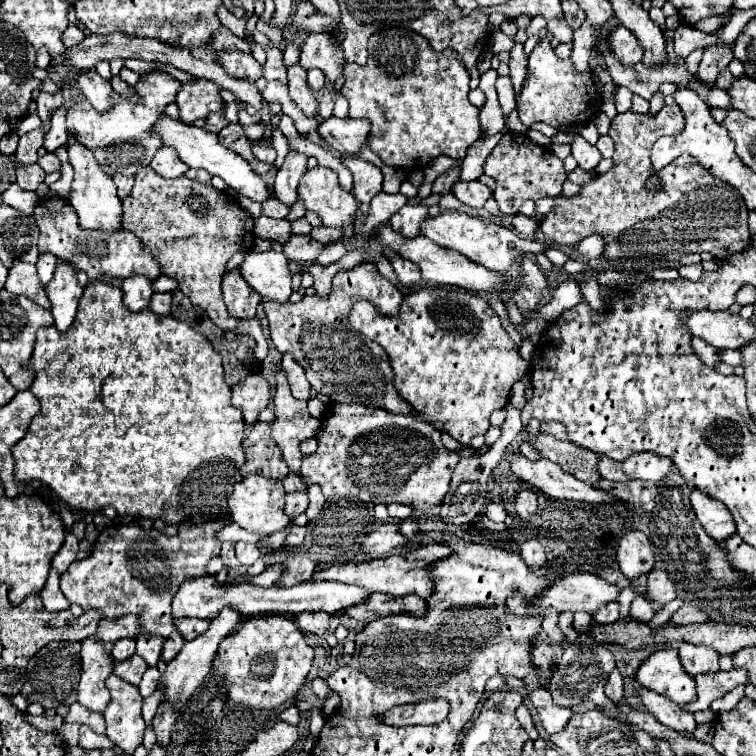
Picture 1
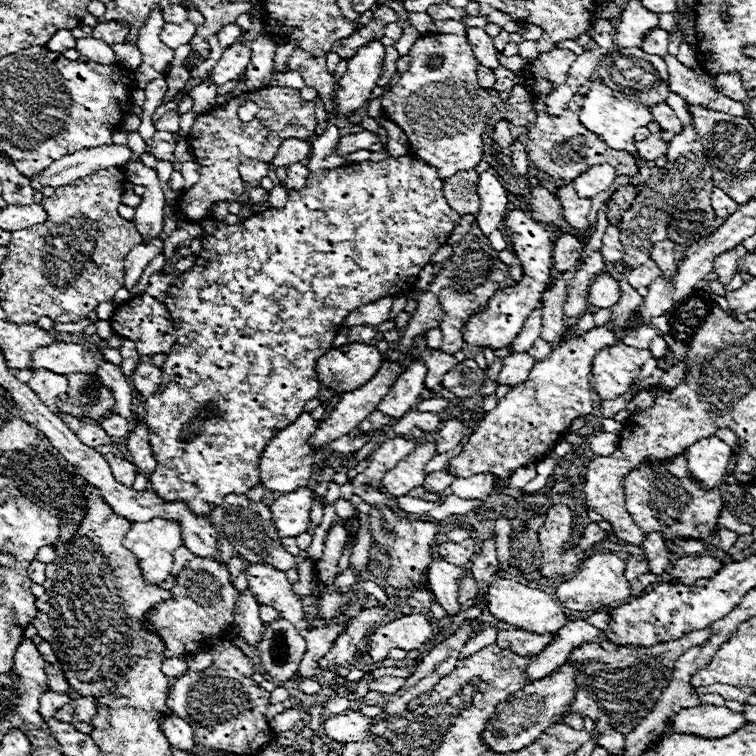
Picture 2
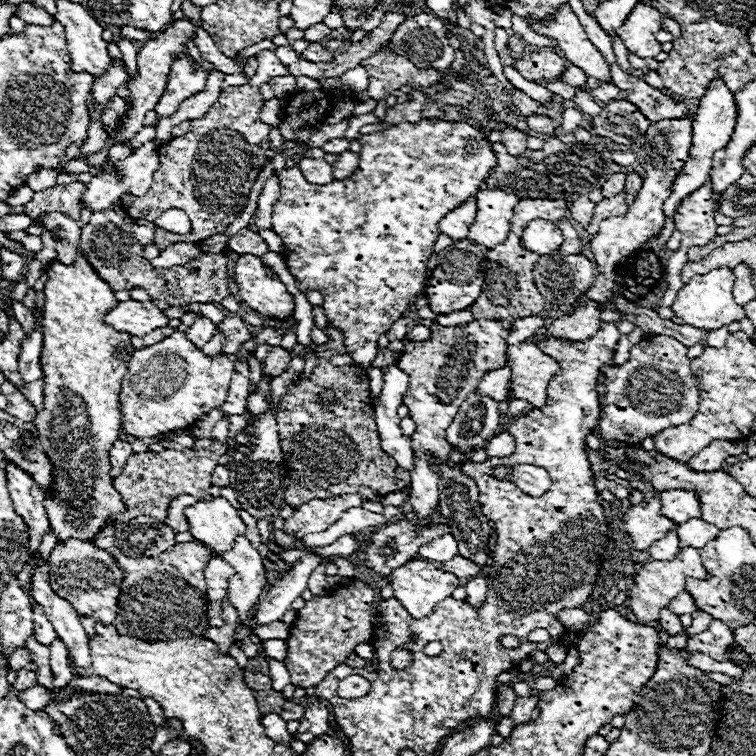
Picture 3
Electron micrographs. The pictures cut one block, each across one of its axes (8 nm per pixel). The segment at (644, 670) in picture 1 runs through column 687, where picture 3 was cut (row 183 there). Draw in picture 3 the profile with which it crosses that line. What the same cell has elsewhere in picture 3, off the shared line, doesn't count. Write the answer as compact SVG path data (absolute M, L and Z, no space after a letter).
M716 78L716 80L708 86L706 94L700 98L700 106L698 106L698 110L694 112L692 120L694 120L692 152L690 152L690 158L686 160L680 176L676 176L676 180L674 180L674 184L672 184L672 194L670 194L670 198L664 200L664 206L662 206L664 216L666 216L664 226L662 226L660 234L654 236L654 238L650 238L646 244L642 244L640 250L664 248L664 244L670 240L672 232L676 230L676 228L674 228L676 208L680 206L680 202L682 202L686 196L690 196L696 188L700 188L700 186L708 180L708 174L710 174L710 170L712 170L712 156L714 156L714 152L720 150L720 148L724 148L724 146L728 144L732 132L734 132L734 124L736 124L736 102L734 102L734 94L726 88L726 84L724 84L720 78Z

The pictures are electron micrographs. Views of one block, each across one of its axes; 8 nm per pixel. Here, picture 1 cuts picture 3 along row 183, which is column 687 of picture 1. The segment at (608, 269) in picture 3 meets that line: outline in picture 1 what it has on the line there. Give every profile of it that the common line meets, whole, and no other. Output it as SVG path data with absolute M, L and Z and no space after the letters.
M682 644L678 648L680 654L680 662L684 666L684 670L690 676L698 676L698 674L712 674L718 672L718 652L712 652L712 648L704 648L704 646L694 646L694 644Z

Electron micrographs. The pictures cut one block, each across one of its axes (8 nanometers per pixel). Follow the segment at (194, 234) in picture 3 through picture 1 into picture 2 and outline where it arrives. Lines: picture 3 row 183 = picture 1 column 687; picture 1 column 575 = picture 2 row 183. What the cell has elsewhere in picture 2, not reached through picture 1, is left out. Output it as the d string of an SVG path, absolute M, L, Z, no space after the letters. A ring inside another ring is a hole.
M270 86L256 92L246 92L230 100L226 108L214 108L208 114L196 116L192 132L188 134L188 142L194 150L194 160L200 166L200 180L178 198L176 214L186 220L202 220L208 216L212 204L236 200L246 190L246 184L238 172L242 158L270 162L284 136L300 136L302 140L308 140L316 128L314 110L316 104L302 100L300 90L288 86ZM244 102L254 102L260 108L252 122L242 122L238 118L238 108Z

